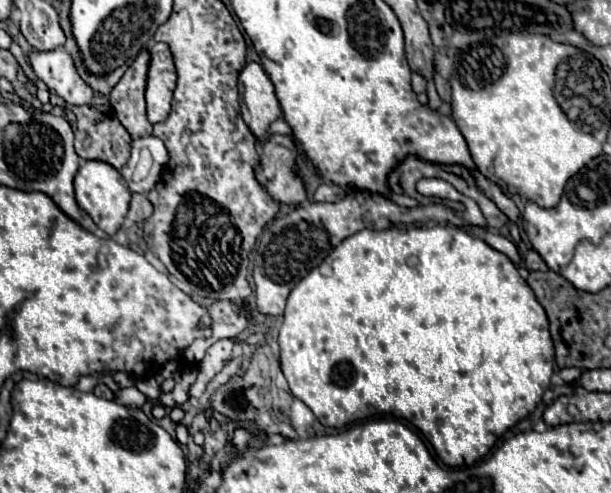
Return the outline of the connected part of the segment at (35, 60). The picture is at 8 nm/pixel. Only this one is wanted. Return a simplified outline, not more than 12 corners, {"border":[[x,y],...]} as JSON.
{"border":[[66,49],[34,51],[30,67],[66,103],[108,115],[106,95],[76,71]]}

